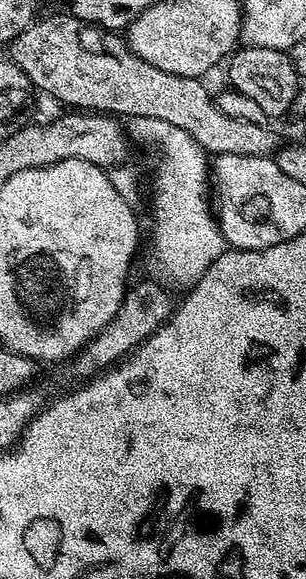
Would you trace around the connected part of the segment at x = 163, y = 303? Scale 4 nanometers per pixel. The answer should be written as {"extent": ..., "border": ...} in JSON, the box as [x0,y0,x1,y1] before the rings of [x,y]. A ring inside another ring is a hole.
{"extent":[48,282,171,387],"border":[[[134,282],[126,290],[125,299],[121,302],[121,308],[115,318],[86,347],[81,348],[73,358],[62,359],[60,363],[48,368],[51,386],[63,387],[67,383],[85,383],[110,370],[130,353],[136,351],[153,332],[159,330],[167,322],[171,314],[170,292],[160,282],[152,282],[137,284]]]}

